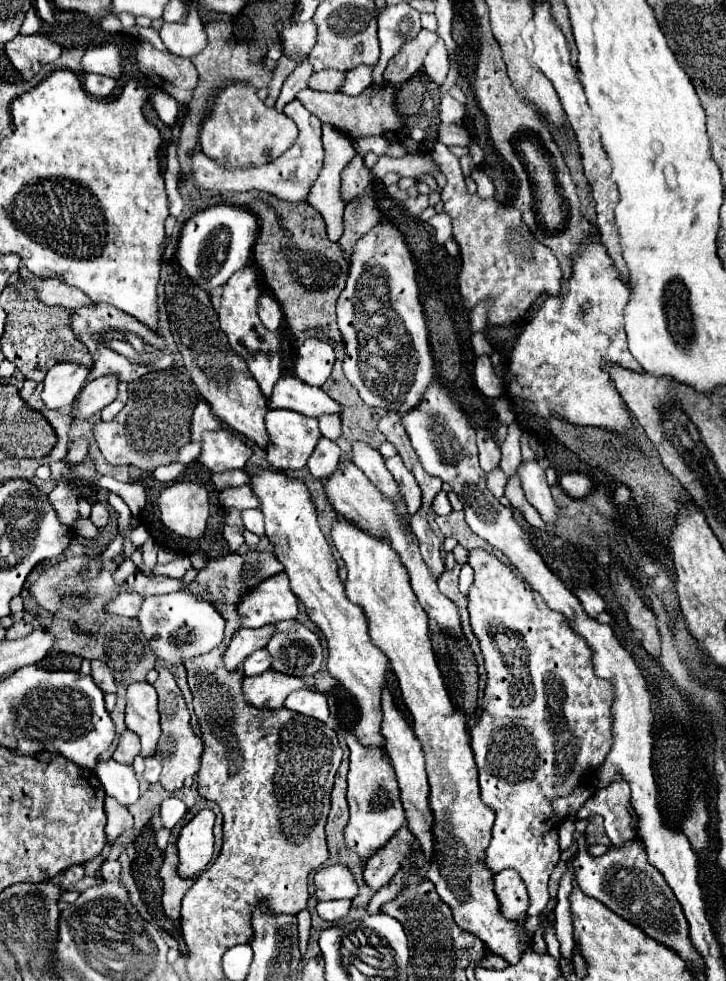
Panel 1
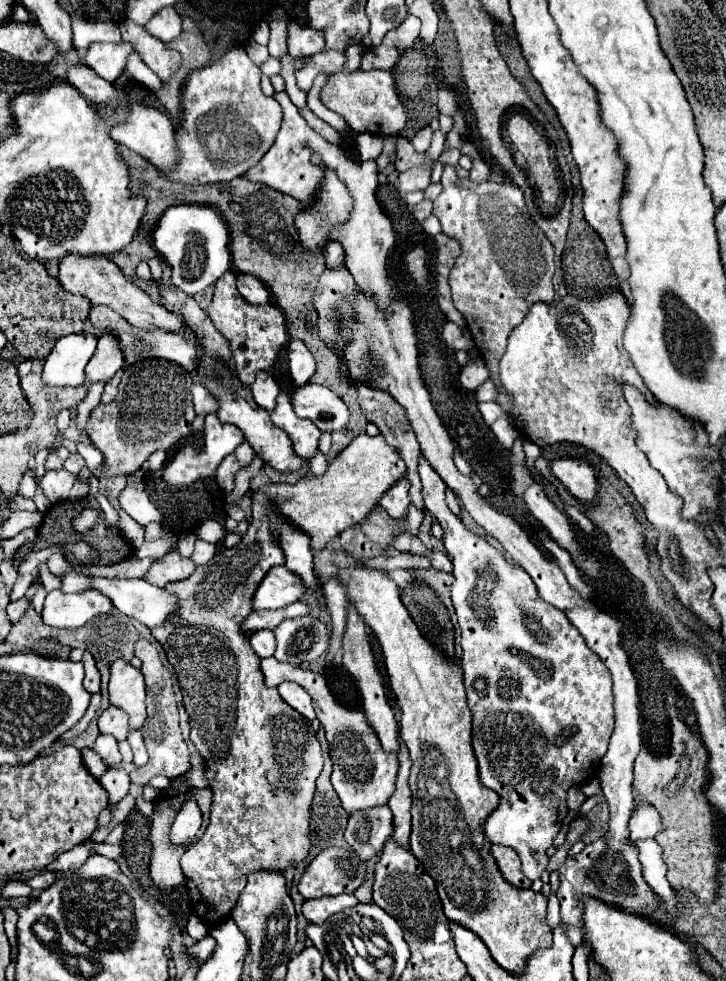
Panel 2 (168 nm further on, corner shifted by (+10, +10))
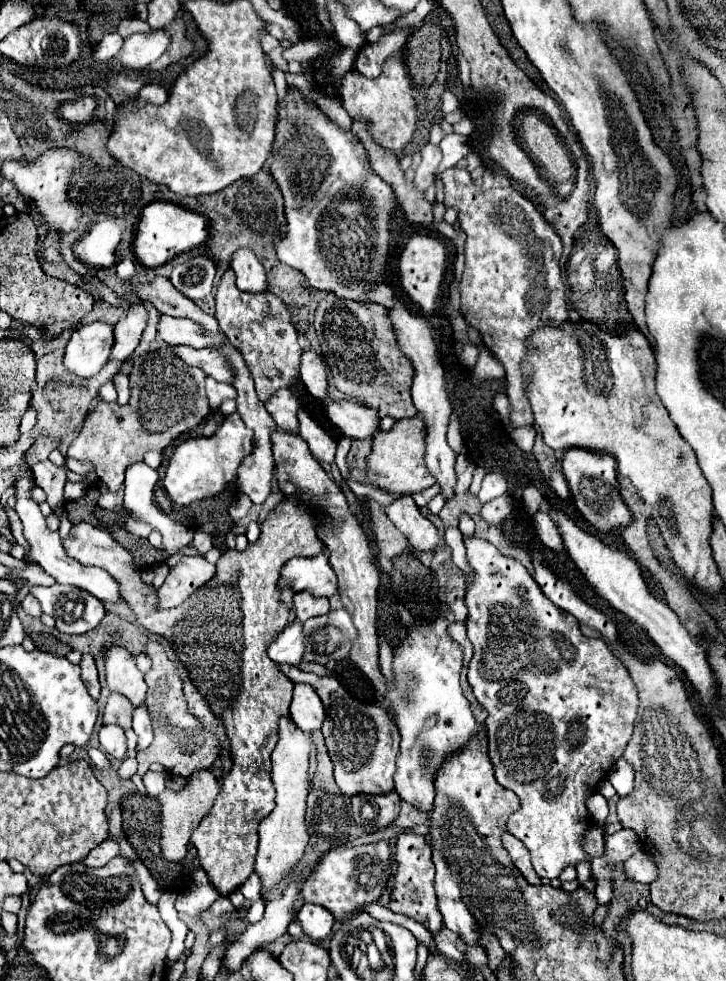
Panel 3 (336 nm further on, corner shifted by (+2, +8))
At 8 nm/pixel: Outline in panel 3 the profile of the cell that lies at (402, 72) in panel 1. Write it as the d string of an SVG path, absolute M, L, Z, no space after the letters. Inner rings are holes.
M405 28L405 30L393 30L389 34L385 34L383 38L379 38L377 42L365 42L363 48L357 52L357 60L355 60L355 70L367 78L377 78L381 74L381 66L383 62L399 52L407 38L409 38L409 32L413 28Z

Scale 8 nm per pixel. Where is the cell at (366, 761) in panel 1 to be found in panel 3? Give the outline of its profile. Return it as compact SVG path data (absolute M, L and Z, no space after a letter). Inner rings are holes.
M279 666L291 682L311 684L323 700L325 722L323 738L331 762L335 766L335 782L339 790L347 796L353 794L387 794L393 790L393 770L399 750L399 734L393 726L389 714L377 704L363 704L355 700L333 676L317 676L299 670L297 666Z

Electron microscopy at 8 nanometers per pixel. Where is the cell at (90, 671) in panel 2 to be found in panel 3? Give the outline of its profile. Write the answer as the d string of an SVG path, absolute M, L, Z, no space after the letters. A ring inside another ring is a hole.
M83 654L79 666L81 666L81 680L85 682L89 694L97 700L101 688L99 688L99 678L97 678L97 668L95 668L93 656L91 656L91 654Z

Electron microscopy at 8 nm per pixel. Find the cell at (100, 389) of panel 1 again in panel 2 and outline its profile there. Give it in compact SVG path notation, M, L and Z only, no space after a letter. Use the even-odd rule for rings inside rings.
M105 332L99 338L97 350L85 368L87 382L89 384L109 382L113 378L113 374L123 366L123 362L125 362L123 352L121 352L115 336L111 332Z

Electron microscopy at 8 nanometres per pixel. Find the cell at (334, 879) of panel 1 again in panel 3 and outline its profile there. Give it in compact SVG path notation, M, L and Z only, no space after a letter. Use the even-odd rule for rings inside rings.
M377 840L357 848L333 848L323 856L311 876L305 880L303 898L305 902L319 904L327 908L335 920L345 920L351 914L359 912L363 904L379 900L387 888L391 876L391 844L387 840Z

